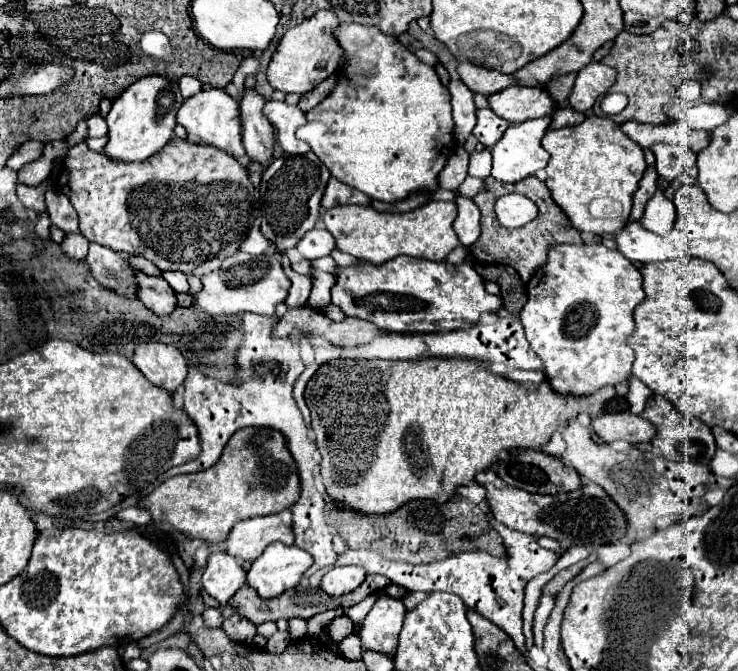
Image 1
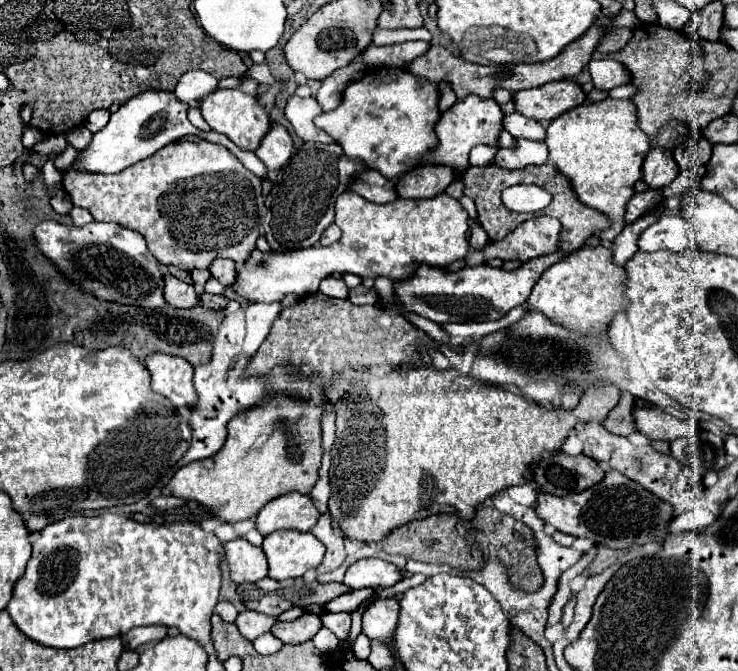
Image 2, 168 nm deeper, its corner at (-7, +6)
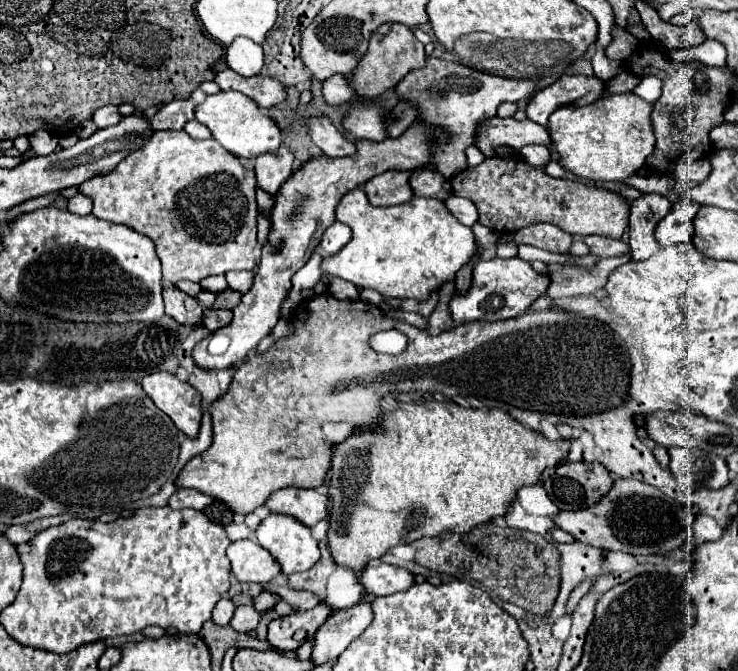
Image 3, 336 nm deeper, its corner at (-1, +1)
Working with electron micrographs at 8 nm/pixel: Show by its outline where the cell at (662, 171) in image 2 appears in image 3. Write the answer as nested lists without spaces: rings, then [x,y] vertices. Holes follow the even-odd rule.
[[[645,193],[631,203],[631,217],[629,217],[629,247],[633,261],[649,259],[661,245],[655,239],[655,227],[669,213],[673,203],[655,193]]]

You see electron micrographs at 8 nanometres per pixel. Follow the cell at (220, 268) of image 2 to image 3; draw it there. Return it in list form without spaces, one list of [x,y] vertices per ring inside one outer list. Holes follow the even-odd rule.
[[[233,271],[233,273],[227,273],[225,277],[229,283],[229,289],[233,289],[237,293],[245,293],[253,285],[255,273],[253,271]]]

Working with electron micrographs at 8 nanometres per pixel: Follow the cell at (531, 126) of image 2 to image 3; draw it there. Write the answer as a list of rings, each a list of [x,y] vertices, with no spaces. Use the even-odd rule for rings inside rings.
[[[525,145],[519,155],[523,157],[525,163],[529,163],[531,167],[535,169],[545,169],[545,165],[551,161],[551,155],[549,155],[549,149],[545,145]]]

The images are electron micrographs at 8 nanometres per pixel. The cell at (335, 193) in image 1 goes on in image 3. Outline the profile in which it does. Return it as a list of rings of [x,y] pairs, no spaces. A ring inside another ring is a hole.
[[[385,171],[365,183],[367,199],[373,205],[399,205],[413,197],[409,177],[413,171]]]

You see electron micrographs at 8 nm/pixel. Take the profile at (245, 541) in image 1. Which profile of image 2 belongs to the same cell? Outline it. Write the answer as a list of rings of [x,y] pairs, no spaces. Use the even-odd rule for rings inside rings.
[[[291,492],[271,500],[257,514],[255,528],[261,536],[269,536],[275,530],[299,530],[309,532],[317,524],[319,512],[313,506],[311,498],[299,492]]]

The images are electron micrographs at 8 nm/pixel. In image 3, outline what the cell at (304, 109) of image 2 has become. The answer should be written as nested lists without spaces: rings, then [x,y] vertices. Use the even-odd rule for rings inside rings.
[[[311,117],[307,121],[307,129],[313,143],[329,157],[347,157],[357,153],[355,143],[349,141],[343,133],[339,133],[337,127],[325,117]]]

